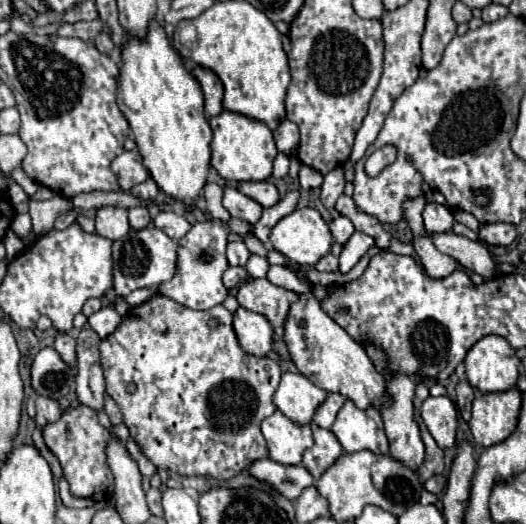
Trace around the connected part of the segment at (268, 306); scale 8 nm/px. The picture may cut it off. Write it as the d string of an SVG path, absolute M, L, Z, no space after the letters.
M267 278L241 284L237 294L239 306L263 314L271 322L273 346L281 360L291 360L291 356L287 354L287 344L283 342L283 322L287 320L287 310L291 308L291 302L295 302L295 298L299 298L299 294L275 286Z

